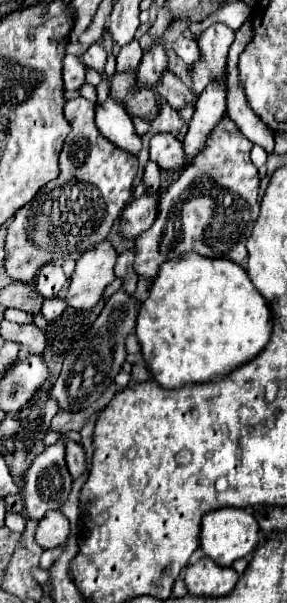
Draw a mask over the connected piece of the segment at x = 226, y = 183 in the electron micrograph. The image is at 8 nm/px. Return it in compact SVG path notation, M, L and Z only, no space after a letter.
M226 115L216 129L212 131L206 147L194 157L192 165L168 187L168 191L162 195L160 205L158 205L158 217L154 225L140 233L136 237L136 261L134 261L134 271L142 277L154 279L160 271L160 265L176 259L184 253L200 253L204 257L220 257L220 259L230 259L236 263L244 263L246 259L246 239L250 237L252 225L258 217L260 205L258 205L258 169L250 161L250 149L254 147L252 141L248 141L236 123Z

